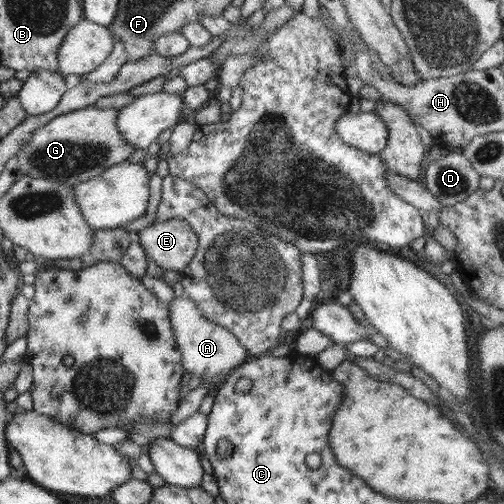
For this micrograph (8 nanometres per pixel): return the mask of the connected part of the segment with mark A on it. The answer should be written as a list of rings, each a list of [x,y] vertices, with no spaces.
[[[185,293],[169,304],[169,320],[176,339],[176,348],[181,351],[184,371],[202,378],[202,385],[218,386],[233,369],[249,360],[246,347],[240,344],[236,336],[226,328],[205,320]]]

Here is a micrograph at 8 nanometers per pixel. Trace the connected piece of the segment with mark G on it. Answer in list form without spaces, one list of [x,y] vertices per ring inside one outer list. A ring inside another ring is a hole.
[[[96,106],[56,116],[34,130],[30,140],[24,142],[24,146],[14,154],[20,162],[22,174],[74,185],[90,180],[107,168],[128,160],[136,147],[132,147],[120,133],[116,116],[117,109],[99,109]]]

